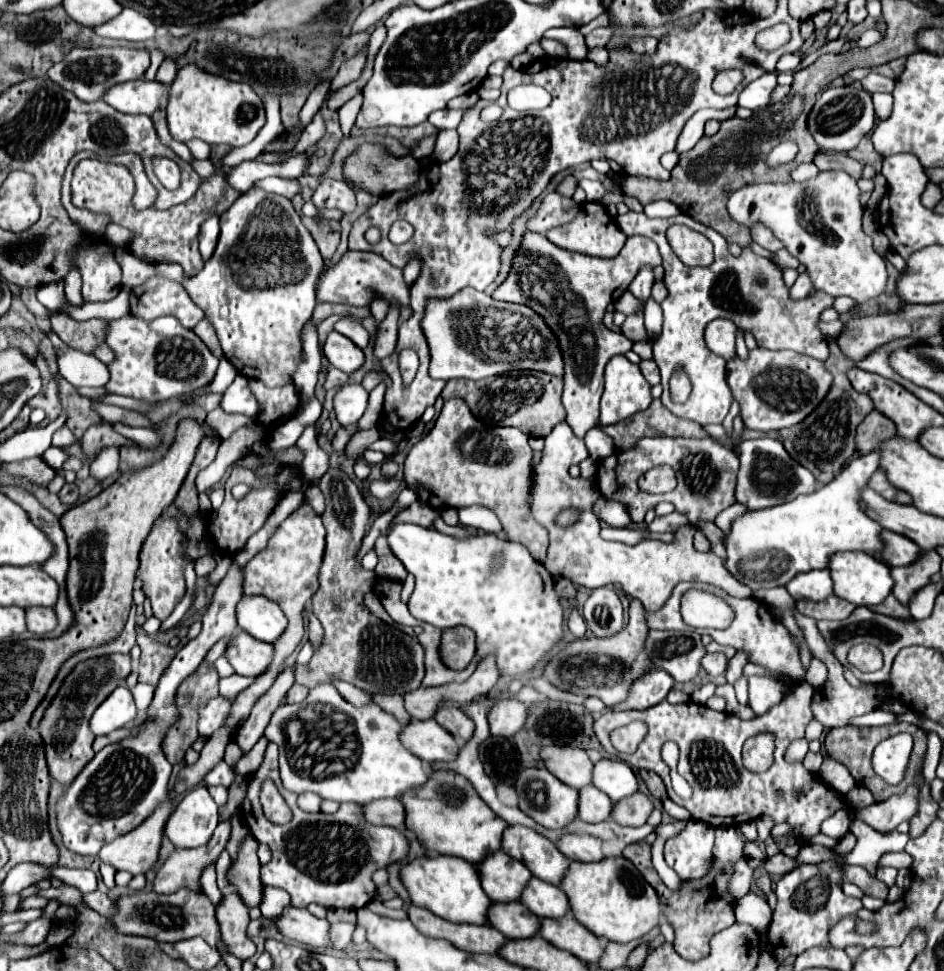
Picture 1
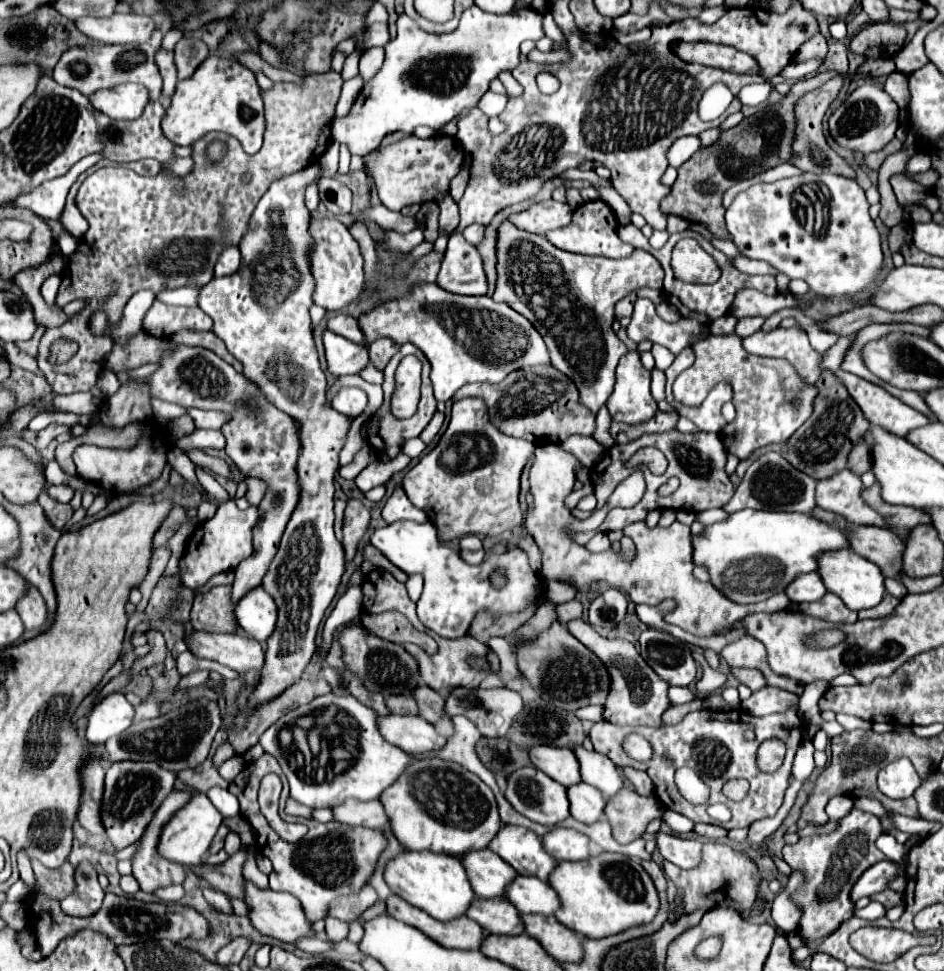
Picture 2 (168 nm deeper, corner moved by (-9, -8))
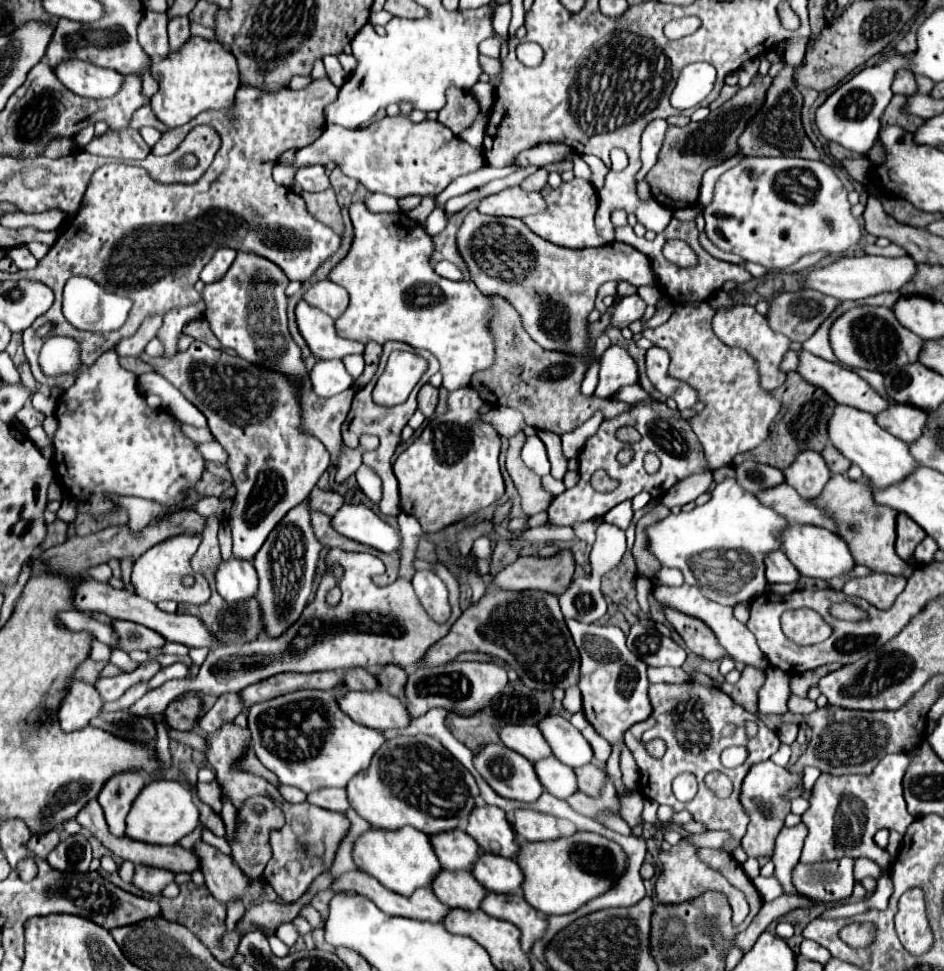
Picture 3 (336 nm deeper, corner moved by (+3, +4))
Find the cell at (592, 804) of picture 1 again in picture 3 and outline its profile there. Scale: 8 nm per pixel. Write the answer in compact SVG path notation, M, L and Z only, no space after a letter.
M547 757L539 763L535 763L535 773L539 775L539 781L543 787L555 795L557 799L567 799L579 791L575 771L563 763L559 763L555 757Z

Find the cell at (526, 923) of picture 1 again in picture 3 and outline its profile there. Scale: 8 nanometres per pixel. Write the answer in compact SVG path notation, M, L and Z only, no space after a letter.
M441 871L439 877L431 885L433 893L439 897L441 903L449 905L451 909L465 909L475 911L481 907L481 901L487 895L487 889L465 871Z

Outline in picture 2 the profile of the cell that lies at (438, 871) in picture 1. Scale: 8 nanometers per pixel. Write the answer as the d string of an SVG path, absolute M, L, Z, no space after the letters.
M403 851L391 861L387 861L383 879L389 889L411 903L413 907L423 909L439 921L449 921L453 917L465 915L471 899L475 897L467 873L463 871L461 859L451 855L435 855L431 851Z

